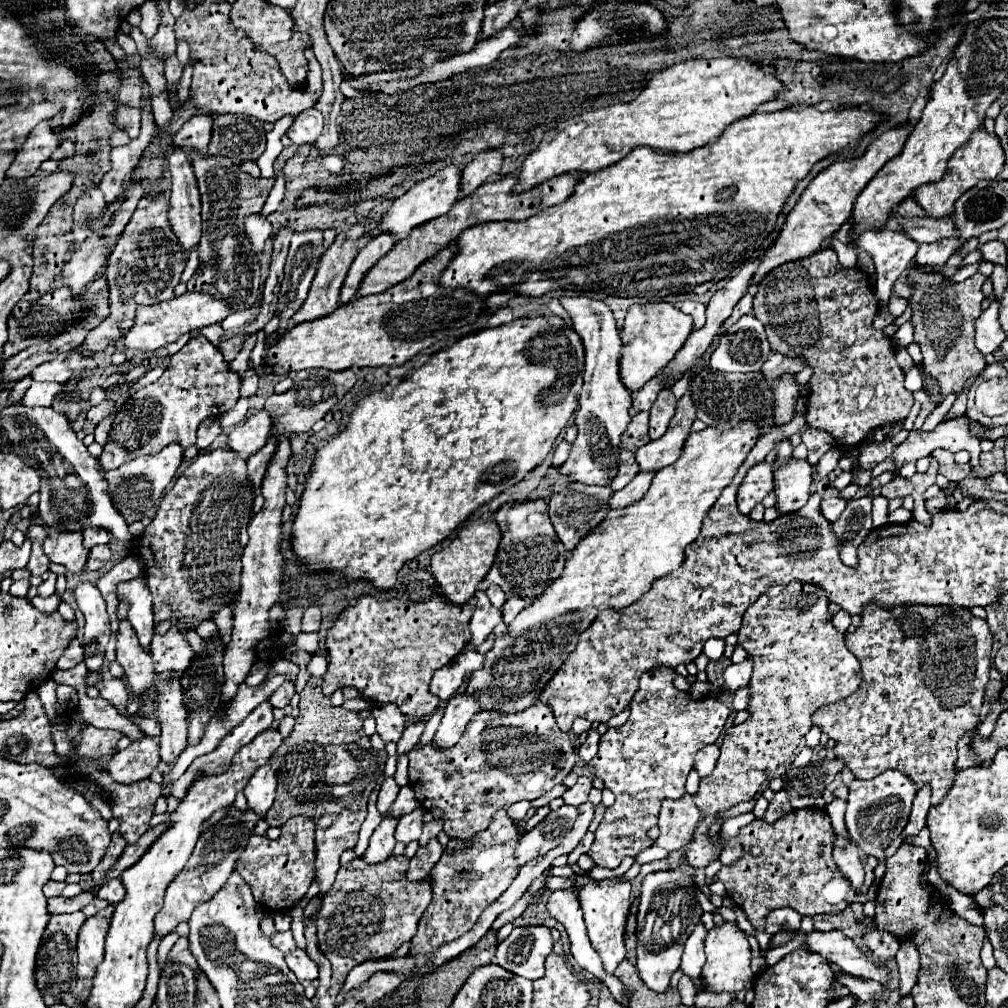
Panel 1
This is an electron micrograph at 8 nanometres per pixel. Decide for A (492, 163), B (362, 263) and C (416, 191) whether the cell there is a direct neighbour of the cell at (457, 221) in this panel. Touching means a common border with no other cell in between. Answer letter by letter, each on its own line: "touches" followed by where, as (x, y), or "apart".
A: touches (474, 189)
B: touches (370, 268)
C: touches (429, 220)

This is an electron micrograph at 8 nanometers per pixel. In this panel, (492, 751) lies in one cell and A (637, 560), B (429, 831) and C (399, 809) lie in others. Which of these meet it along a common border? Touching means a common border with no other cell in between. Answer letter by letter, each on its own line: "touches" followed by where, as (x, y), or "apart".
A: touches (510, 711)
B: touches (441, 822)
C: touches (414, 794)

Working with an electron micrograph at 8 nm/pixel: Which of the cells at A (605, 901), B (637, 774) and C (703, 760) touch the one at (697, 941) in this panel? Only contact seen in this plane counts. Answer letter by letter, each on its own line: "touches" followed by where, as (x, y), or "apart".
A: apart
B: apart
C: apart

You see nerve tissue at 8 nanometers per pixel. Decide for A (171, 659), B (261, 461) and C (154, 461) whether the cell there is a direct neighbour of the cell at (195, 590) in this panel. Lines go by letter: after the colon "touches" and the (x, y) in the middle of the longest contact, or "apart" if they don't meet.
A: touches (168, 629)
B: touches (248, 479)
C: touches (162, 497)

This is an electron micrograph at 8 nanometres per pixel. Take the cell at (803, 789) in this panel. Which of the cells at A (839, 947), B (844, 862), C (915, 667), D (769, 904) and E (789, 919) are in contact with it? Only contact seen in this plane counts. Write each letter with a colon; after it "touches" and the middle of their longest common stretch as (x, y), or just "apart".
A: apart
B: apart
C: touches (841, 760)
D: touches (804, 808)
E: apart

